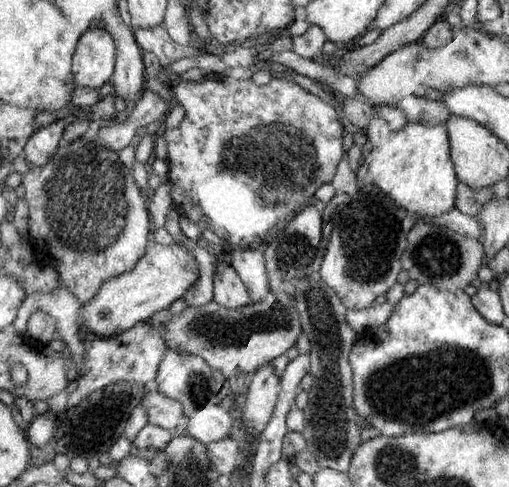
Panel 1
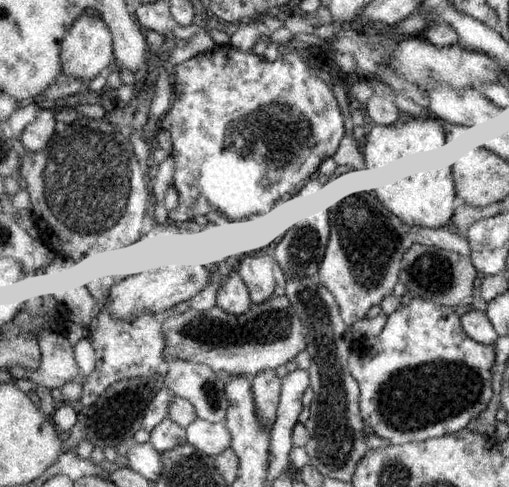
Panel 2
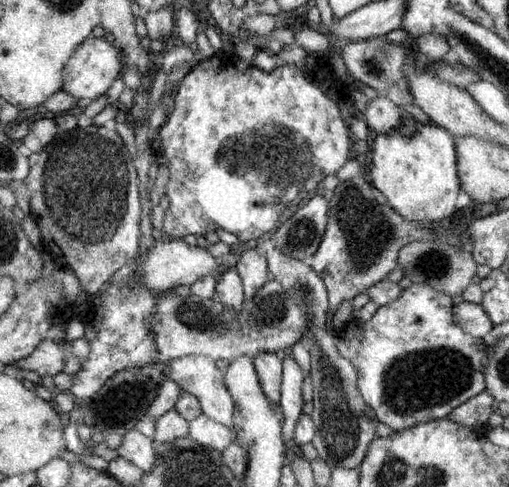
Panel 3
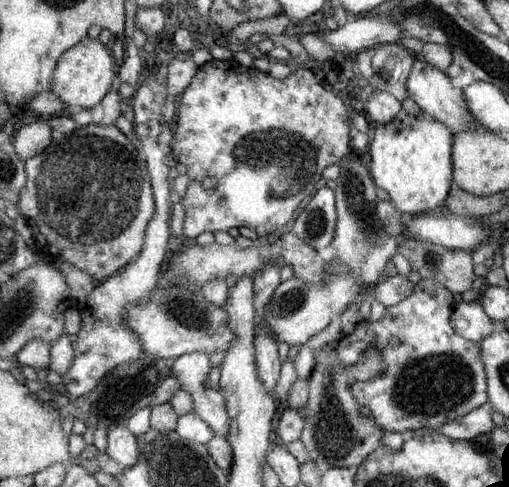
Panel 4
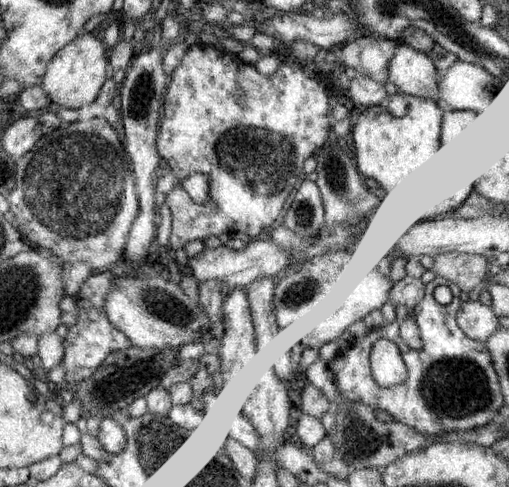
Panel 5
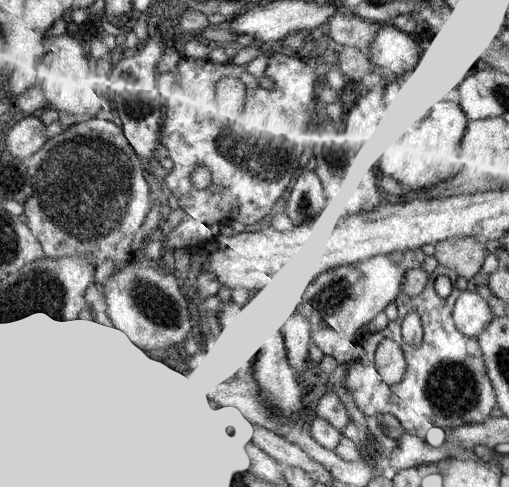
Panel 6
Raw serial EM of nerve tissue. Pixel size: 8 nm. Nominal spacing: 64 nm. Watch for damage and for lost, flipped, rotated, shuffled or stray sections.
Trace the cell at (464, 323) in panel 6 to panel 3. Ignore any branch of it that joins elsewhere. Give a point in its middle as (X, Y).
(470, 316)

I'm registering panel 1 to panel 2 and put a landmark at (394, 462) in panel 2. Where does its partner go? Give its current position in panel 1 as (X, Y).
(396, 455)

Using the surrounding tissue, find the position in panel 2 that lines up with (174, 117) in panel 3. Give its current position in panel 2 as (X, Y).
(176, 104)

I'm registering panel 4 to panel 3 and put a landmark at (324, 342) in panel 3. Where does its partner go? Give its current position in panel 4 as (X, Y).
(330, 342)

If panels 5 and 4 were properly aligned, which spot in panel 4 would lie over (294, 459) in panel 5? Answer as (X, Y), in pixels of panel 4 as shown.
(274, 453)

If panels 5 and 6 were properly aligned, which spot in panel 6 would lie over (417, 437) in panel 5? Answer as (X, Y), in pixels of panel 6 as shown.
(423, 449)

